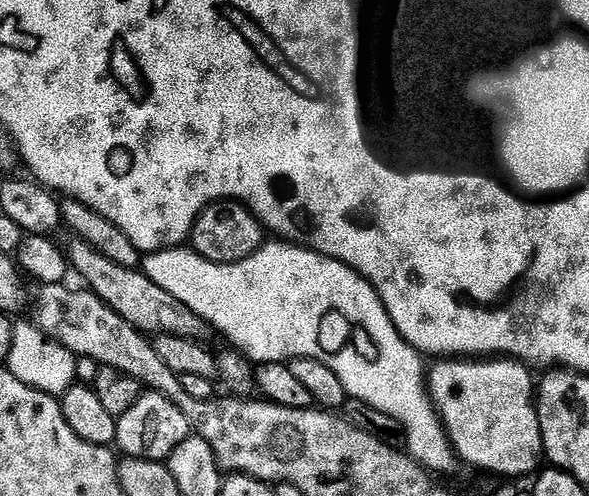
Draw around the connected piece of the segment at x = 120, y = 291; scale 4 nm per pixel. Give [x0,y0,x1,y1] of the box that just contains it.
[66,236,161,333]

